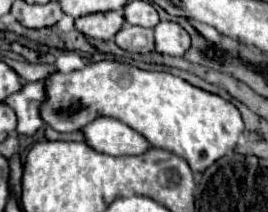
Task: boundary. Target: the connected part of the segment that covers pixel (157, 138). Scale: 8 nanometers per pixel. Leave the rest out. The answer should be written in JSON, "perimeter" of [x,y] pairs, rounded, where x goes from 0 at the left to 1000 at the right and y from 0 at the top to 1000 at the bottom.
{"perimeter":[[[373,288],[276,344],[194,344],[172,373],[172,476],[157,495],[157,561],[172,590],[187,590],[209,618],[254,627],[306,608],[321,580],[366,552],[418,552],[455,571],[463,590],[515,618],[567,693],[597,693],[679,741],[724,816],[769,807],[784,769],[813,759],[828,731],[873,703],[888,637],[910,618],[896,524],[866,486],[836,476],[813,448],[769,439],[634,344],[530,335],[448,288]]]}

